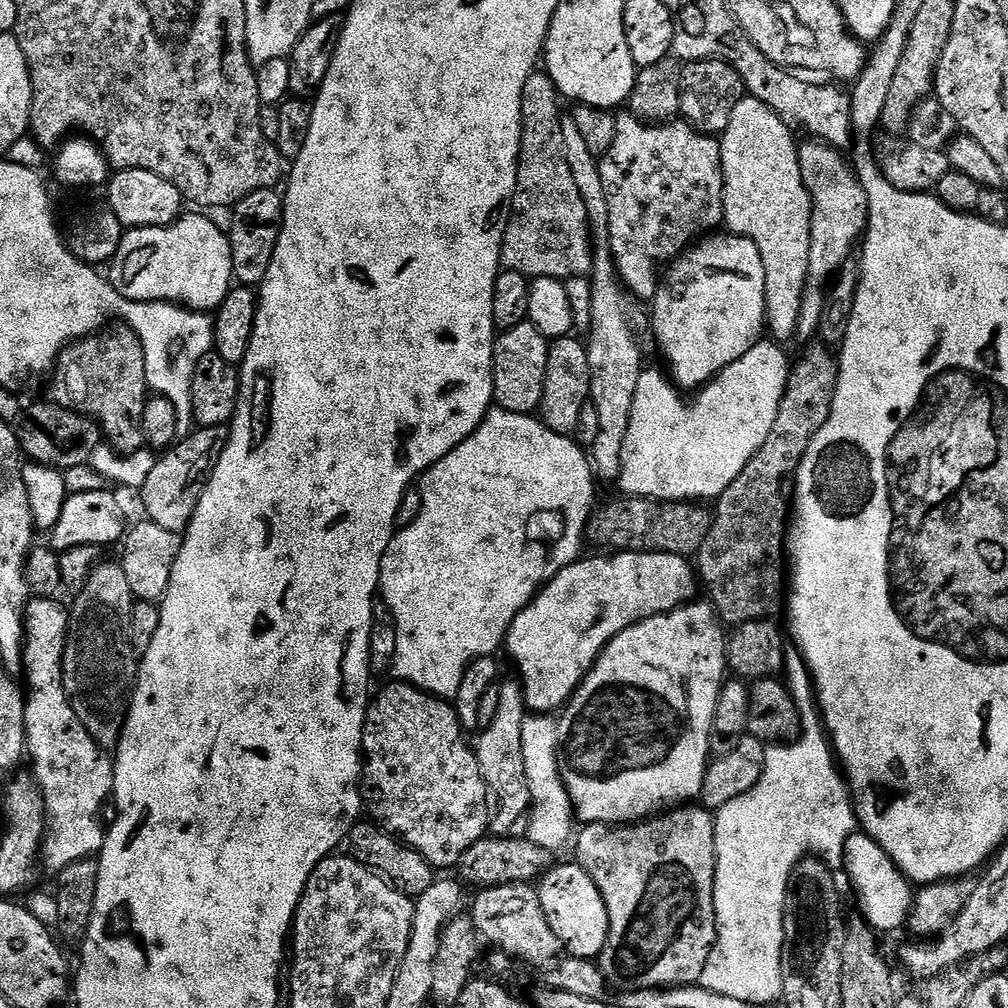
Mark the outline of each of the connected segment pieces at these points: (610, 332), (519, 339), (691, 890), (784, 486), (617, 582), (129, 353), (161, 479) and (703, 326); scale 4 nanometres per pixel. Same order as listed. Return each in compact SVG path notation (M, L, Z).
M571 116L563 117L562 126L564 153L567 166L573 175L578 194L586 208L590 239L592 241L592 318L591 328L586 333L586 350L589 364L590 406L596 414L596 434L590 447L593 471L599 481L612 483L620 477L622 446L626 430L629 429L630 410L633 409L634 393L638 378L644 371L642 356L629 324L626 322L622 302L622 286L616 271L612 248L609 245L609 206L603 189L599 159L590 153L576 122Z
M530 322L519 324L513 328L505 328L497 335L496 345L492 347L492 377L496 387L494 400L499 407L523 416L535 413L539 409L543 398L543 384L546 382L549 343L548 337L541 334Z
M676 806L643 822L623 826L584 824L575 833L575 863L598 886L610 918L608 941L598 963L605 981L621 993L638 988L682 988L699 985L702 970L716 945L714 878L716 818L703 806Z
M816 346L805 347L808 349L801 354L800 361L791 365L788 385L766 442L758 454L746 462L746 470L742 470L742 474L738 474L738 478L734 478L734 482L730 482L730 486L726 486L726 490L715 501L712 525L698 553L698 576L703 587L704 584L708 587L707 599L716 609L716 615L728 626L775 617L775 612L779 608L781 611L786 600L786 537L790 527L790 509L794 504L793 477L800 469L814 434L818 434L818 430L822 430L830 418L836 397L836 383L840 381L837 357L832 357L827 347L812 347Z
M617 552L575 560L549 580L514 618L508 628L506 652L516 663L515 675L524 690L524 703L533 713L552 714L571 700L604 647L622 630L652 616L663 616L695 601L698 576L689 561L669 552Z
M127 326L112 327L85 336L61 350L50 373L50 400L95 420L109 447L117 454L127 454L145 447L144 411L150 389L140 340Z
M197 427L157 459L138 492L144 499L143 515L147 519L171 532L187 533L188 525L196 519L198 502L204 498L204 488L211 481L212 471L218 467L222 450L228 444L228 433L227 427Z
M709 235L695 246L689 247L667 269L666 275L660 281L656 298L650 304L652 328L656 331L660 352L668 363L667 371L671 379L684 390L703 388L719 372L726 370L726 366L742 358L746 350L759 344L766 332L764 319L766 270L762 270L762 254L758 254L758 246L754 246L754 242L750 242L745 236L720 235Z

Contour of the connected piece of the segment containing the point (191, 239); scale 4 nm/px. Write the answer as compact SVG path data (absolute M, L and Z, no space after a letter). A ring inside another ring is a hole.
M193 212L183 215L166 228L129 229L111 260L108 281L121 297L136 303L171 303L189 311L205 314L216 311L234 286L233 258L229 235L222 231L207 215Z

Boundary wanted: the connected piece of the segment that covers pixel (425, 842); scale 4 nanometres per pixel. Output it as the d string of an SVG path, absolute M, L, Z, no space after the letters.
M391 682L380 693L371 697L366 722L364 723L364 747L362 749L362 808L365 813L369 812L371 819L385 832L391 832L393 836L399 838L409 848L420 852L432 863L433 869L440 868L455 869L463 852L469 850L476 842L483 839L490 828L490 797L488 787L485 786L484 779L481 776L481 770L478 766L473 745L460 725L460 719L456 713L455 707L447 699L439 696L431 696L428 692L414 687L412 684L403 682Z

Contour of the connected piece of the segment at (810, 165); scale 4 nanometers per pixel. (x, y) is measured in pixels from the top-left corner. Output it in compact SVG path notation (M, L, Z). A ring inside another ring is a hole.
M823 142L801 143L800 169L808 193L812 195L812 221L810 222L810 262L808 277L802 294L802 310L798 310L795 339L812 342L817 339L822 320L822 306L826 289L834 277L852 258L852 247L861 243L868 224L866 193L851 163L841 149Z

